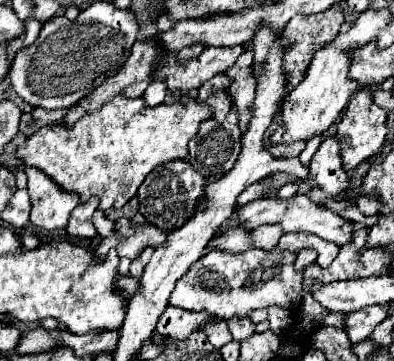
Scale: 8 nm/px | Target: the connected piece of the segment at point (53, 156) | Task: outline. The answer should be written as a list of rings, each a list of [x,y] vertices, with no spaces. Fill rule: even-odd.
[[[118,95],[100,109],[82,115],[72,127],[42,127],[16,149],[16,157],[22,159],[24,165],[42,169],[62,189],[78,193],[80,203],[96,195],[100,199],[98,209],[120,209],[136,195],[140,183],[156,165],[188,155],[188,141],[196,135],[198,123],[208,117],[210,107],[194,99],[188,99],[186,107],[182,103],[148,107],[144,97],[128,99]]]

